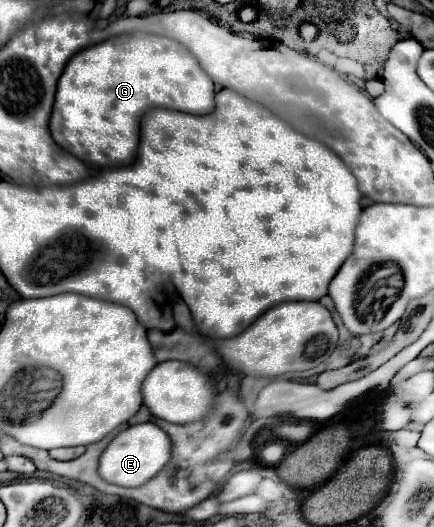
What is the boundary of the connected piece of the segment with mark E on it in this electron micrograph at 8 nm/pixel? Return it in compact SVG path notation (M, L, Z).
M144 422L144 424L136 424L136 426L126 428L108 444L104 454L100 456L98 472L110 484L136 488L136 486L146 484L160 470L164 470L166 464L170 462L170 458L172 458L170 436L160 426L156 426L154 422Z

